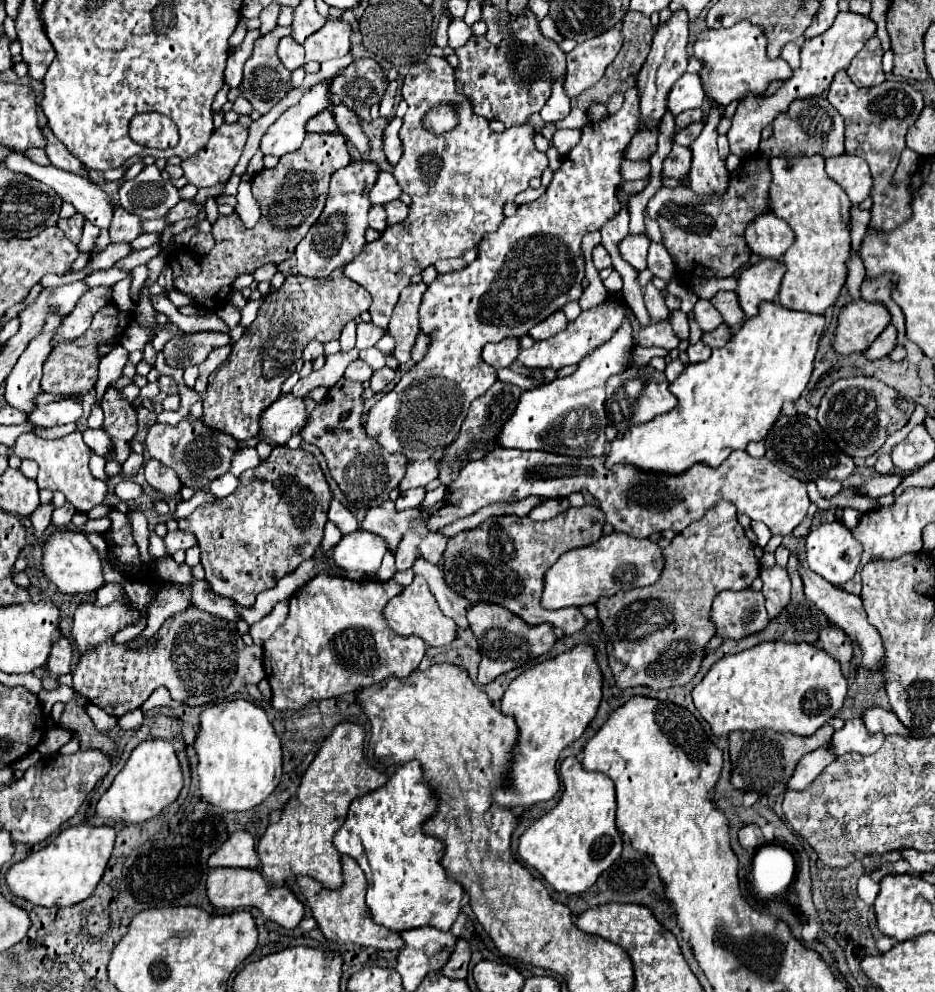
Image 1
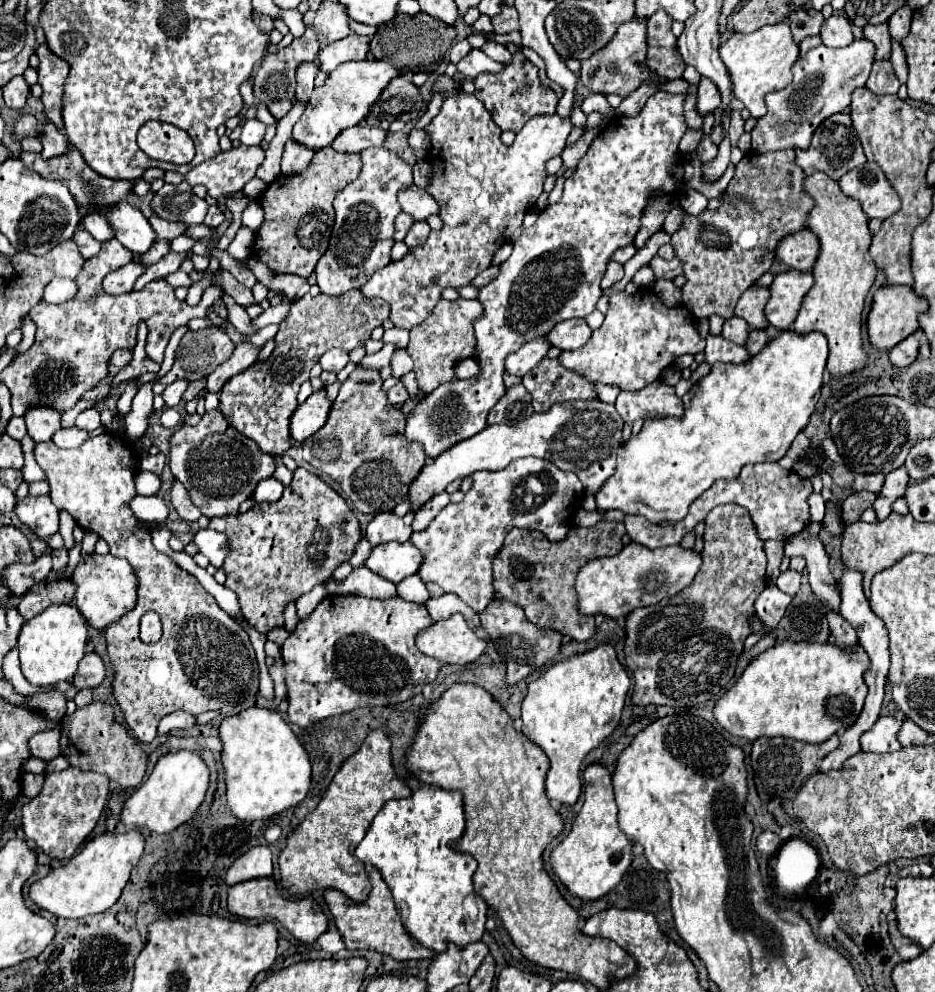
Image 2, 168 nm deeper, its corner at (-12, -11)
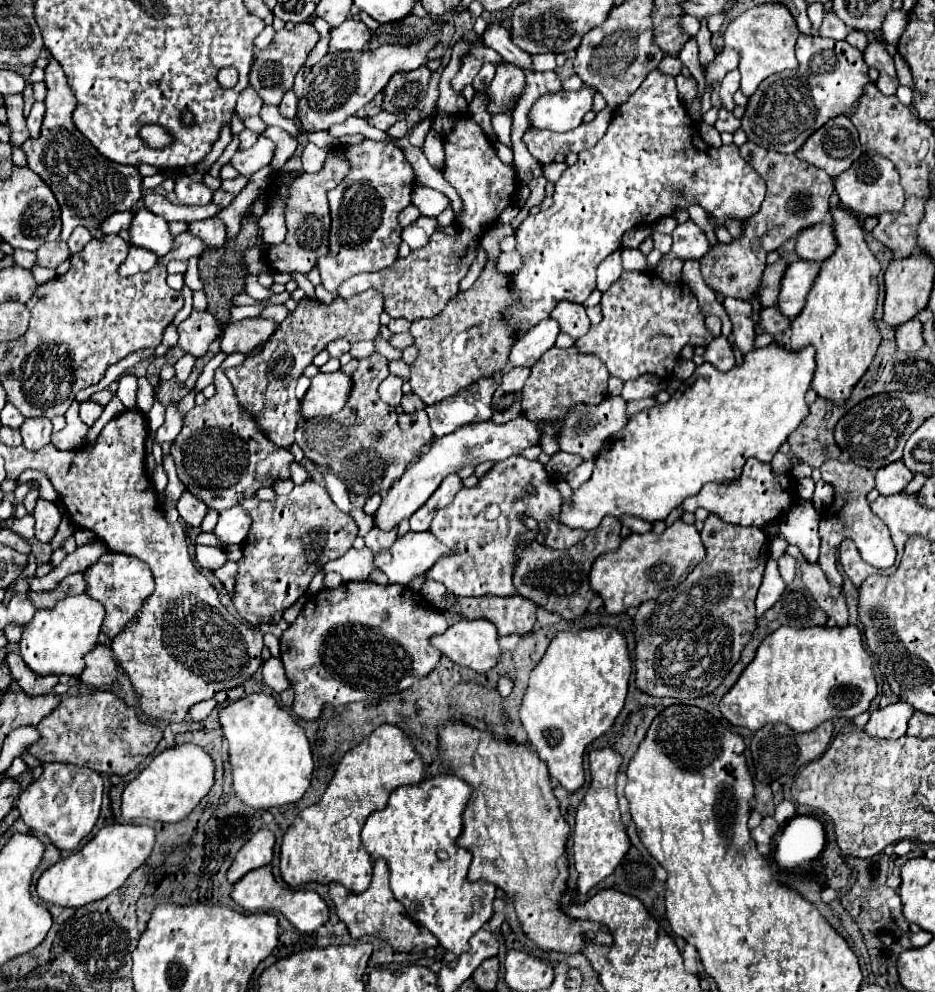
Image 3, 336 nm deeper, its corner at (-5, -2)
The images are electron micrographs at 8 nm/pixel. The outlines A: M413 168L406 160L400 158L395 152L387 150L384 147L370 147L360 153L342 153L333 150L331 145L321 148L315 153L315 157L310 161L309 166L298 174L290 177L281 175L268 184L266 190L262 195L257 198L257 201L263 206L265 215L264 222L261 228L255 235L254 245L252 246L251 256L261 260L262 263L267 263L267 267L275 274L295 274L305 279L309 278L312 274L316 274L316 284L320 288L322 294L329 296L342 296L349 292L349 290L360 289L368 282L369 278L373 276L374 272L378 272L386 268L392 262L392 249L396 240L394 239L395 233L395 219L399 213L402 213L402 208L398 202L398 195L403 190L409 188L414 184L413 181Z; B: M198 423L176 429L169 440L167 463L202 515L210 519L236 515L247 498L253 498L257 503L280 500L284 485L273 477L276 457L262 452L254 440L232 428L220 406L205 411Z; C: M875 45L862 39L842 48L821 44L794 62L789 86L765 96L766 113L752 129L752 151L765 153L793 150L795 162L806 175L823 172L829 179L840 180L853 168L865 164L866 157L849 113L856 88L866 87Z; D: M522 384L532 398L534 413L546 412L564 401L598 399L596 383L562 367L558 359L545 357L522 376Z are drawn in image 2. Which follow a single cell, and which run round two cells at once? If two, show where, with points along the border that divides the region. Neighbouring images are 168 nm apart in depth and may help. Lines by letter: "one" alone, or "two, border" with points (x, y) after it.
A: two, border (360, 153), (360, 172), (332, 199), (332, 229), (325, 251), (316, 261), (314, 272)
B: two, border (272, 477), (263, 479), (252, 491), (252, 497)
C: two, border (848, 111), (830, 115), (813, 132), (807, 148), (796, 148), (793, 150)
D: one

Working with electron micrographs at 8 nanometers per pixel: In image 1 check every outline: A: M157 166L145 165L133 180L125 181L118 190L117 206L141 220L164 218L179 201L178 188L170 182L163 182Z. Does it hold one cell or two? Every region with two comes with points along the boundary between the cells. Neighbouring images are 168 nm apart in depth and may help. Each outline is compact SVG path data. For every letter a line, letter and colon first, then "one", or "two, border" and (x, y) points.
A: one

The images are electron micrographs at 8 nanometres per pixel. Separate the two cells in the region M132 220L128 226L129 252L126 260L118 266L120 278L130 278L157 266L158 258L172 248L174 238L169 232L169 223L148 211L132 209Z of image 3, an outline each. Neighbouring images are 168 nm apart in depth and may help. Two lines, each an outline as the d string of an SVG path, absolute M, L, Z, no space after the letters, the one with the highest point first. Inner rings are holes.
M134 207L132 214L128 226L129 245L153 251L158 258L166 255L175 238L169 232L169 223L148 209Z
M131 247L127 253L126 260L118 266L117 275L120 278L130 278L140 272L149 271L157 266L158 257L153 251L140 247Z

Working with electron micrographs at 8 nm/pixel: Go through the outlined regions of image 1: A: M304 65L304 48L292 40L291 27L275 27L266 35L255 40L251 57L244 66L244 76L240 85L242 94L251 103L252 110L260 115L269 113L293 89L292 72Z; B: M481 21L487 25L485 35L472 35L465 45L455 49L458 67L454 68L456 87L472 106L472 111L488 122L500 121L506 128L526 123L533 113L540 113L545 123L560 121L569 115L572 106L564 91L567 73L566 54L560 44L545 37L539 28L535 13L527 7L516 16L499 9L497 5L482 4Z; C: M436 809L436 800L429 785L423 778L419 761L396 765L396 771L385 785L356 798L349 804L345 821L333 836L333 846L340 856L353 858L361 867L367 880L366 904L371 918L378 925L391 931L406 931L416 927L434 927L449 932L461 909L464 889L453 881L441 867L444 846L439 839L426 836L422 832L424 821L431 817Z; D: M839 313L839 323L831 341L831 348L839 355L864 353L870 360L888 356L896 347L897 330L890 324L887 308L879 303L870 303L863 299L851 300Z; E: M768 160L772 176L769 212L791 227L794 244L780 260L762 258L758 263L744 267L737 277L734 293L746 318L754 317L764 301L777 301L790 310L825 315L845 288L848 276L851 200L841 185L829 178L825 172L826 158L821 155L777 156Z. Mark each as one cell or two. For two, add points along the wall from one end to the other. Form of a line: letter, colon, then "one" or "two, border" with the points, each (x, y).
A: two, border (291, 36), (285, 35), (277, 43), (276, 55), (292, 71)
B: two, border (563, 78), (559, 77), (551, 85), (549, 98), (539, 112)
C: one
D: two, border (889, 324), (875, 338), (864, 352)
E: two, border (780, 260), (785, 270), (779, 283), (777, 300)

